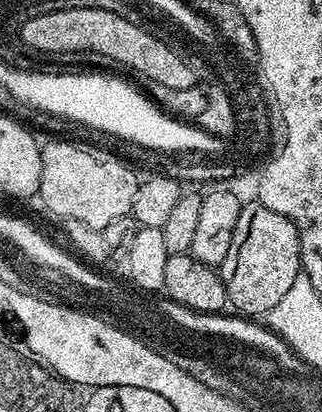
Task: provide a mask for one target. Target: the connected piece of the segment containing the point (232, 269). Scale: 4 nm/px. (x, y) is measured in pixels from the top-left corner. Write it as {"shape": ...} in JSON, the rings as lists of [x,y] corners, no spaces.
{"shape":[[[258,200],[251,201],[241,205],[230,249],[226,251],[226,260],[222,260],[218,273],[224,282],[231,309],[240,314],[252,314],[248,316],[267,316],[302,272],[300,233],[286,216],[270,212],[270,208]]]}

